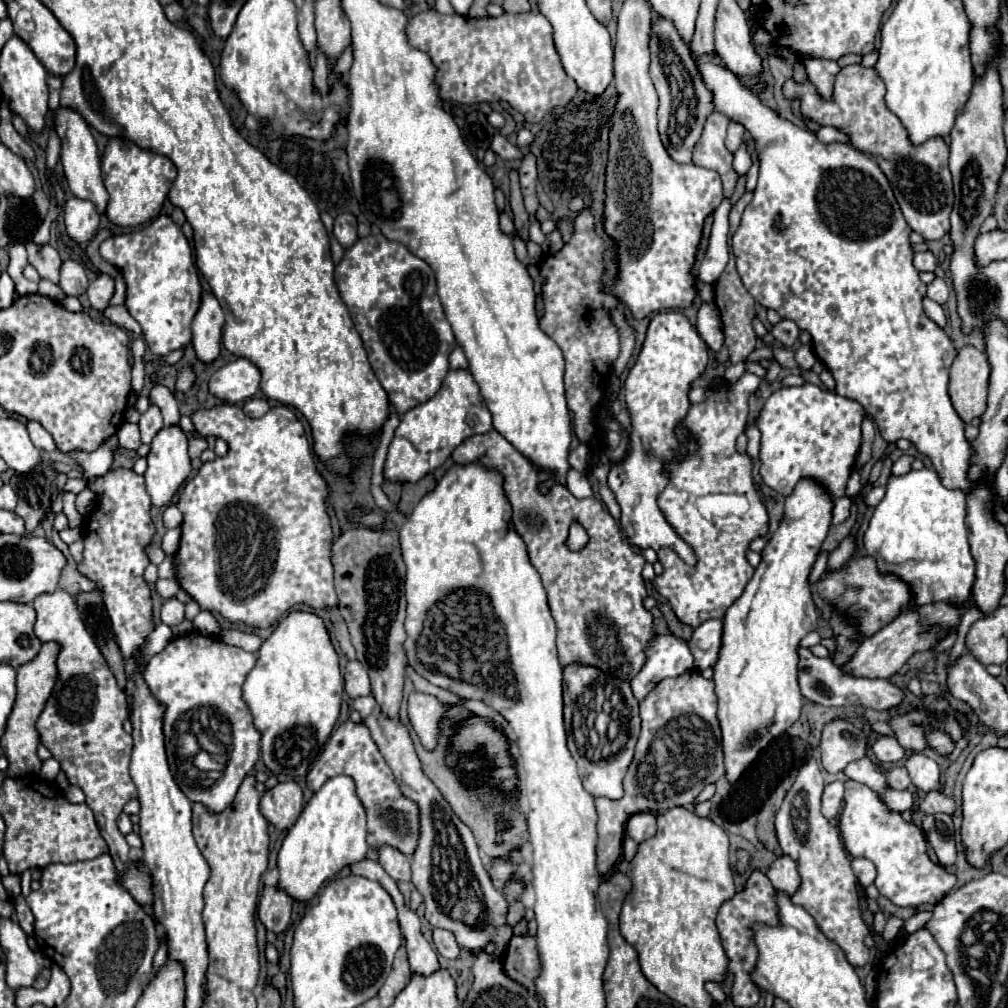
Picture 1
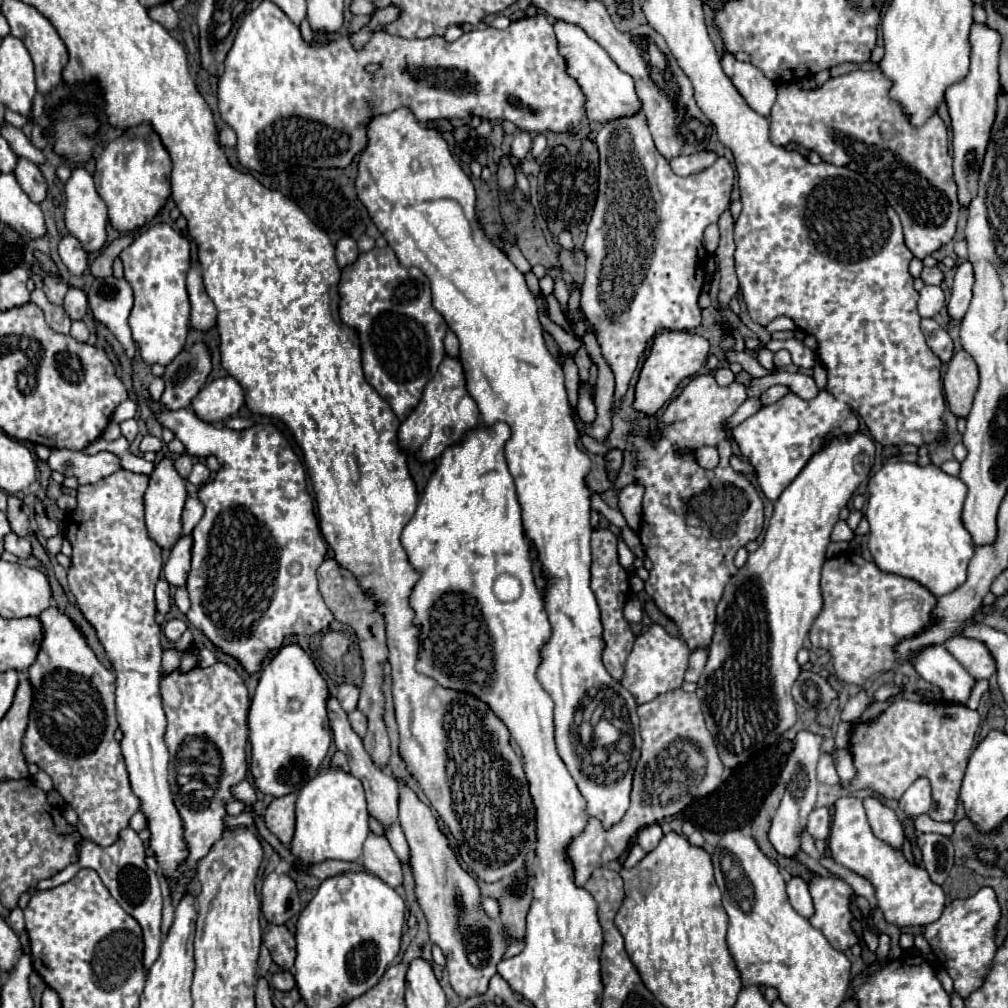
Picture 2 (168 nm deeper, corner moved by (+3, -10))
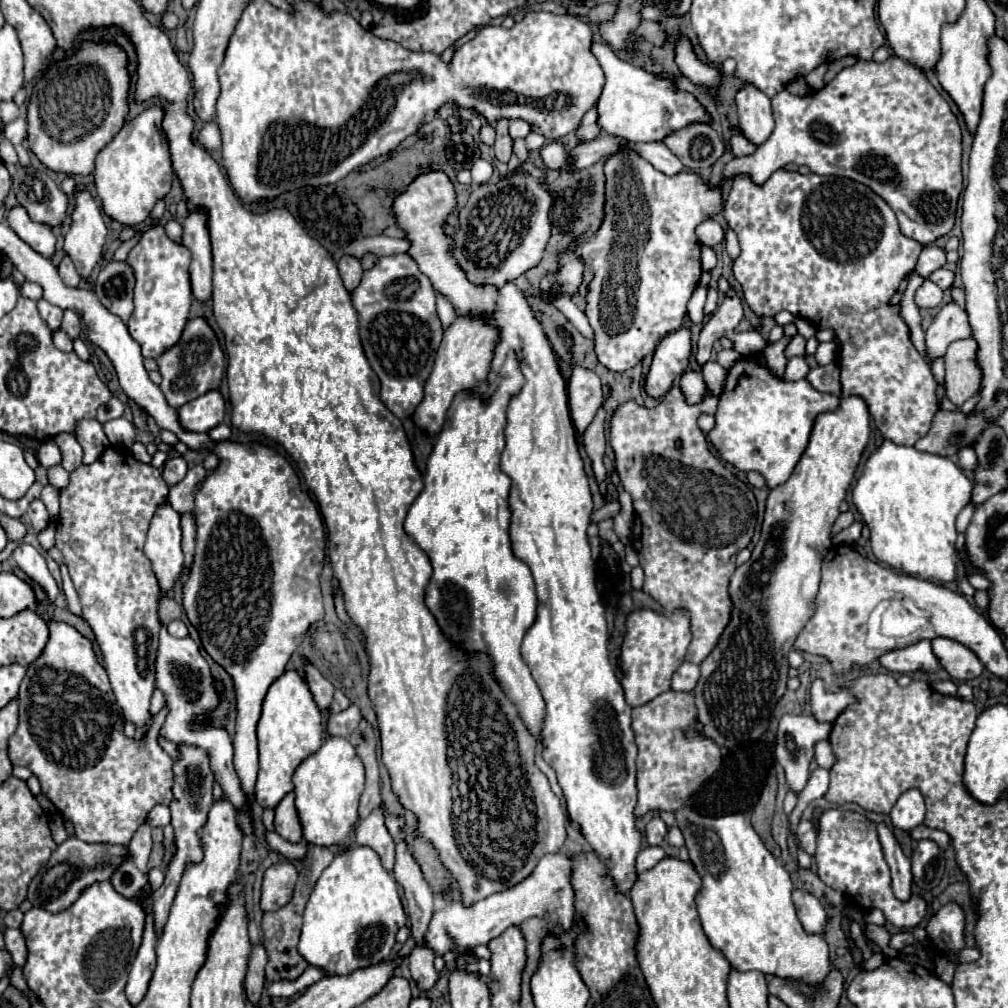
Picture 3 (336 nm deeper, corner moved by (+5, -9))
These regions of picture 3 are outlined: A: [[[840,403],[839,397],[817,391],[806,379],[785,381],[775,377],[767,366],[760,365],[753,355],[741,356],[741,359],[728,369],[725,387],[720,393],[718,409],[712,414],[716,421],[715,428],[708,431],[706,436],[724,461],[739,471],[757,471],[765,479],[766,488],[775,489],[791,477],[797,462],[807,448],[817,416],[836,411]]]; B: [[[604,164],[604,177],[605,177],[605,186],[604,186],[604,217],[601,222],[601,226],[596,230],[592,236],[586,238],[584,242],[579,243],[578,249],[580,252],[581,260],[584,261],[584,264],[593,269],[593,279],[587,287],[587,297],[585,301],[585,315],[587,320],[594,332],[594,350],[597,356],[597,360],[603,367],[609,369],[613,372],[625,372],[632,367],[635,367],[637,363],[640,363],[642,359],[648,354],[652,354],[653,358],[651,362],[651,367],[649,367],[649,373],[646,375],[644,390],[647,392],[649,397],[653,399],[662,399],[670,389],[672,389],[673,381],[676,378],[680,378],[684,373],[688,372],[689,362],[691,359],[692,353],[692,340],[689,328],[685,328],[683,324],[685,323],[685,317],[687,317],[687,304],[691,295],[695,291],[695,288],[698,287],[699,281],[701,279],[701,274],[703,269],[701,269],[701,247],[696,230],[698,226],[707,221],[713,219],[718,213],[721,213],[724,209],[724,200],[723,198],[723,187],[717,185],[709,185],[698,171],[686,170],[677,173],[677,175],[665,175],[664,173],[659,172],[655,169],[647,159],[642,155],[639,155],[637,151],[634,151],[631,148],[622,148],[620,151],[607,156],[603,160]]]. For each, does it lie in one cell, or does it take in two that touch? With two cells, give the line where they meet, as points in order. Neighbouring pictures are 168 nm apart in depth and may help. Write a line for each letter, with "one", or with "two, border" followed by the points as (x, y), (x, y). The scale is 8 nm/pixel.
A: one
B: two, border (683, 327), (681, 326), (669, 332), (655, 346), (653, 354)

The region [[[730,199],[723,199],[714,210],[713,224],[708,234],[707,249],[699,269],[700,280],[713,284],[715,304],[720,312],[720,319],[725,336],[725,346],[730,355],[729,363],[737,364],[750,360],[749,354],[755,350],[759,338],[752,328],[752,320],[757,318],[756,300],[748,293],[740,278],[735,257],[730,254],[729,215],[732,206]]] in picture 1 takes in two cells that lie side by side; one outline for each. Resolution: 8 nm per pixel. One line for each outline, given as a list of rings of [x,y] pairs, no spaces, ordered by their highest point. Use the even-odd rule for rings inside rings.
[[[723,199],[723,202],[712,213],[713,224],[699,269],[700,280],[707,284],[715,285],[729,262],[729,215],[732,208],[730,204],[730,199]]]
[[[729,255],[729,262],[718,278],[714,288],[715,304],[720,312],[720,319],[725,336],[725,346],[730,355],[729,363],[737,364],[750,360],[749,354],[755,350],[759,338],[752,328],[752,320],[757,318],[756,300],[748,293],[740,278],[735,263],[735,257]]]

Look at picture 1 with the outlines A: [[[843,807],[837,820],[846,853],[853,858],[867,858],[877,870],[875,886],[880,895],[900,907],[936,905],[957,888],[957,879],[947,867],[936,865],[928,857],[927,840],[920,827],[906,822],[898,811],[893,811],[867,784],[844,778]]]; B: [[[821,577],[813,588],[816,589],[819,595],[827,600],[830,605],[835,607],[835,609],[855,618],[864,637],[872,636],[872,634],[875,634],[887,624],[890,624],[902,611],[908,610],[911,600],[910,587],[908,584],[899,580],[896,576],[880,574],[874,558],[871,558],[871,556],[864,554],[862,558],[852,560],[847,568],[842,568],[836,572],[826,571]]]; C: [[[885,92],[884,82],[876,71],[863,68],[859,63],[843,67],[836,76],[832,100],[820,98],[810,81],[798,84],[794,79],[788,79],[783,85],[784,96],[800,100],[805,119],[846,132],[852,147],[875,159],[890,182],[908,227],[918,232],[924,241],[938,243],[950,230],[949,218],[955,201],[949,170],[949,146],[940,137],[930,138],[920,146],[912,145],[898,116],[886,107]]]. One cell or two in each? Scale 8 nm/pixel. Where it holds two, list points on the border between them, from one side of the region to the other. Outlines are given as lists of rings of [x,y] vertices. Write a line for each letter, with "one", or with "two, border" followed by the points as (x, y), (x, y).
A: one
B: one
C: one

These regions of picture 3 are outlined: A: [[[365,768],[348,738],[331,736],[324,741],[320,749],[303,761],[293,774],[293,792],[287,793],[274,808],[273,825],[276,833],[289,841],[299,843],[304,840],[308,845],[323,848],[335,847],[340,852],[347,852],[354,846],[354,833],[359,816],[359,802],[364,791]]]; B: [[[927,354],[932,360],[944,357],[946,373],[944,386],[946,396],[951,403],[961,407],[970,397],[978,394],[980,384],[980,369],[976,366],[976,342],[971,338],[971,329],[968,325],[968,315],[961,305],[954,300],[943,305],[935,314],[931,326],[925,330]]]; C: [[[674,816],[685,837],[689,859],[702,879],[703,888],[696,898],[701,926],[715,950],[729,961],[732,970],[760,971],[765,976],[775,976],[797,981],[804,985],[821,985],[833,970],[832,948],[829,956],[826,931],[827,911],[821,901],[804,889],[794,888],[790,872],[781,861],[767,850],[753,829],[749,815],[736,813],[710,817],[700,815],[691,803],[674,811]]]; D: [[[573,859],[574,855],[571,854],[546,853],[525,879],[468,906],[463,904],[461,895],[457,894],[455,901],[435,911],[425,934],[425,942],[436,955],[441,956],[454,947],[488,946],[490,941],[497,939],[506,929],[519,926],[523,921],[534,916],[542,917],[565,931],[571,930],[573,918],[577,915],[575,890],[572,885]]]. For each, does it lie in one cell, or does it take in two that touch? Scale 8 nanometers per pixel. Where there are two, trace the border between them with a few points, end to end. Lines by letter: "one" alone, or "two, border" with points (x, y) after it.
A: two, border (293, 792), (293, 802), (299, 819), (302, 839)
B: two, border (970, 338), (961, 338), (952, 342), (944, 352), (944, 356)
C: two, border (794, 888), (791, 891), (791, 900), (800, 924), (808, 932), (824, 936)
D: one

